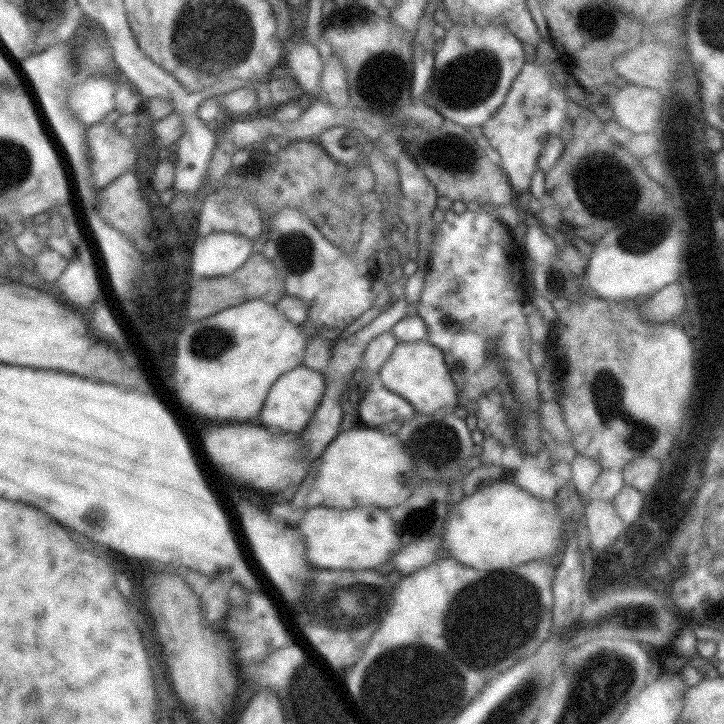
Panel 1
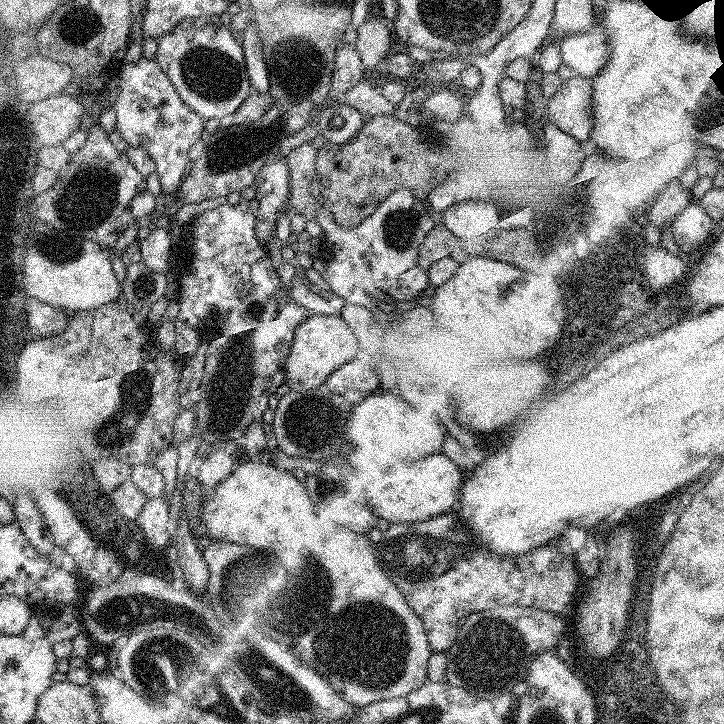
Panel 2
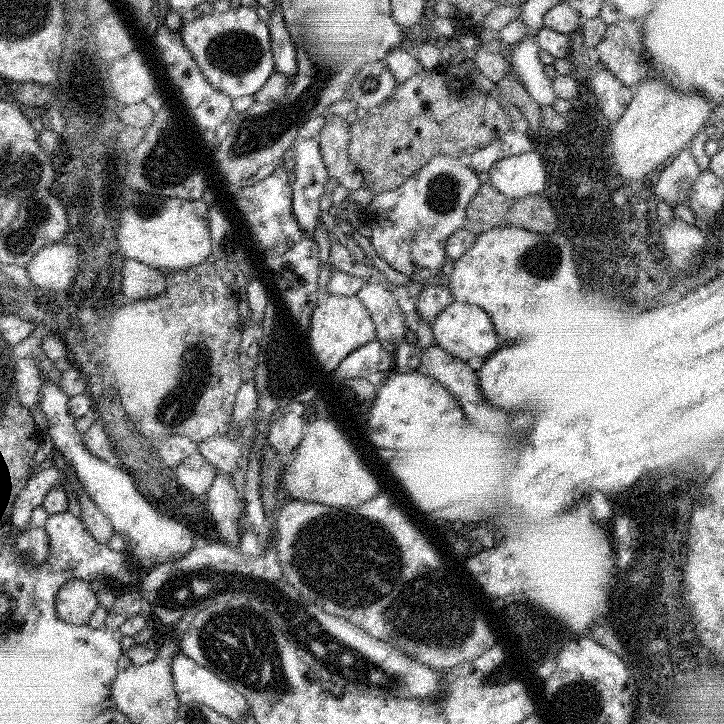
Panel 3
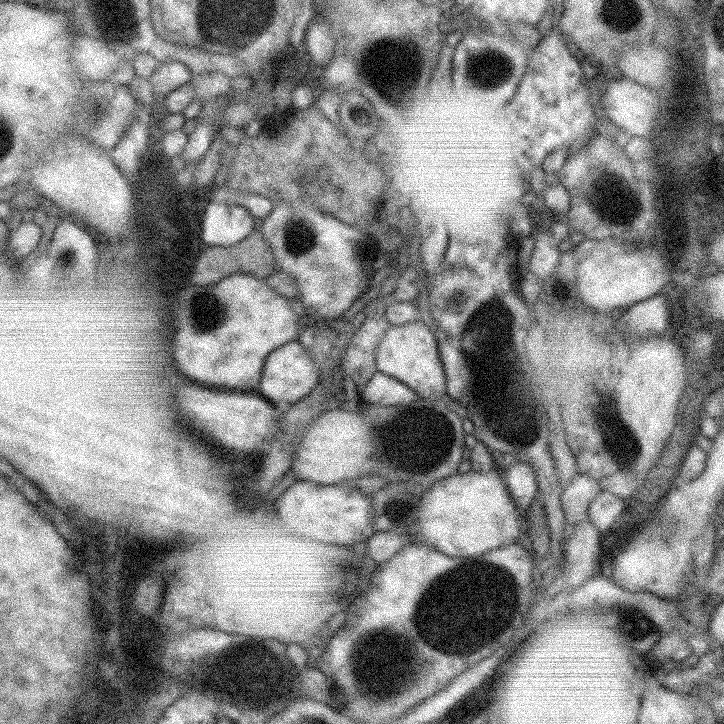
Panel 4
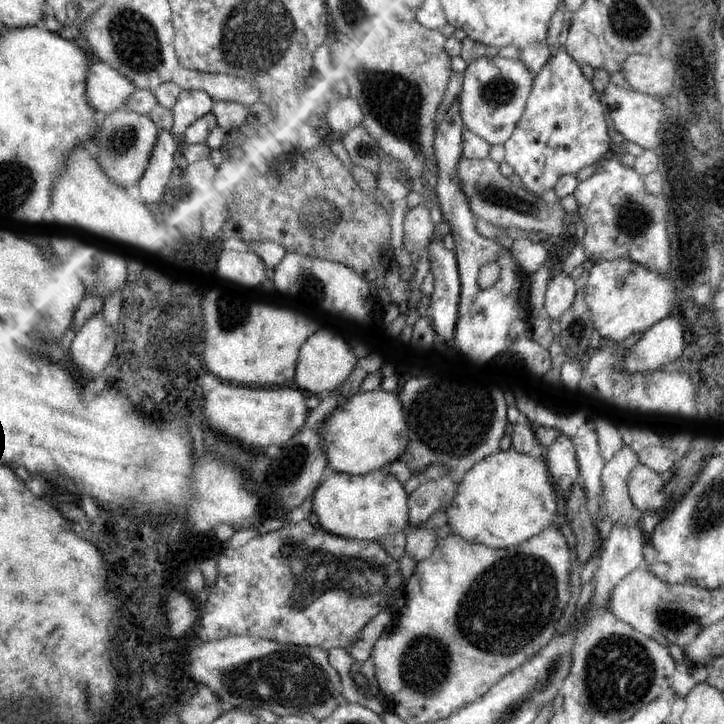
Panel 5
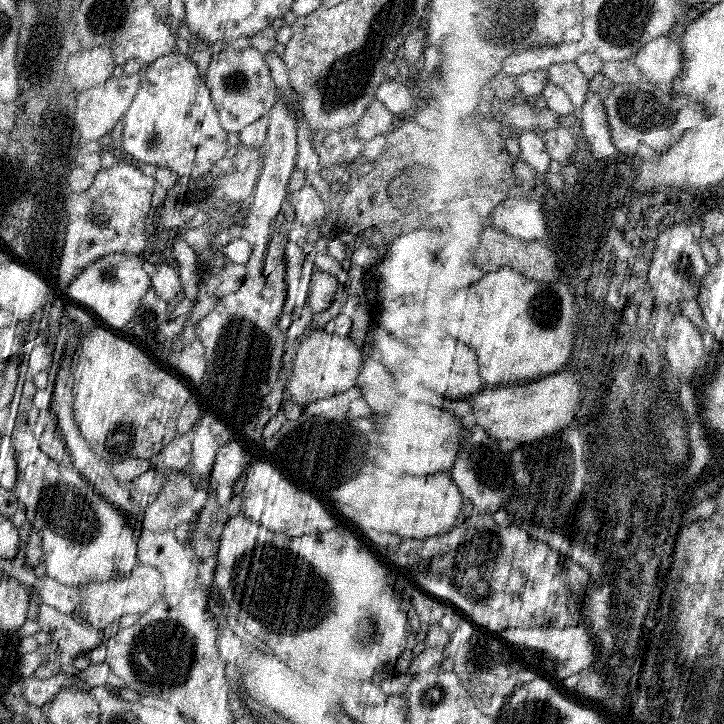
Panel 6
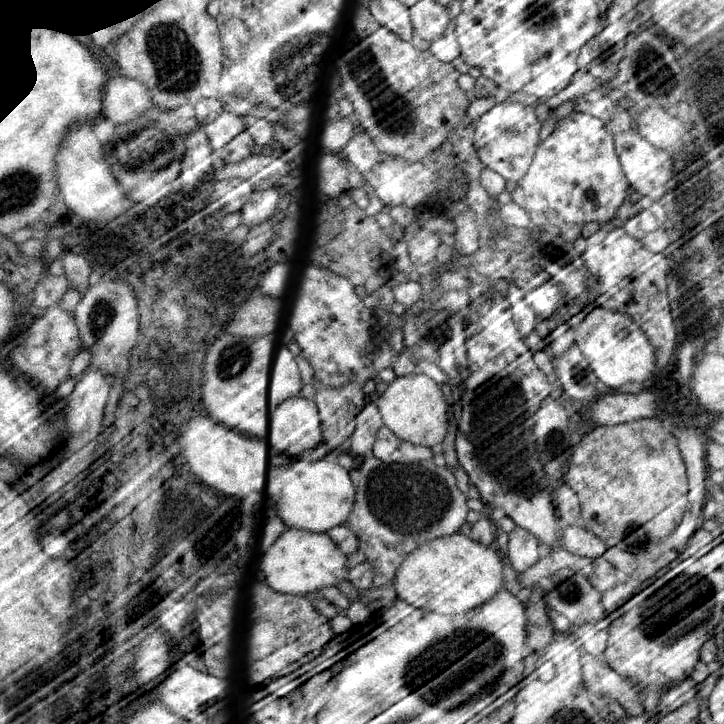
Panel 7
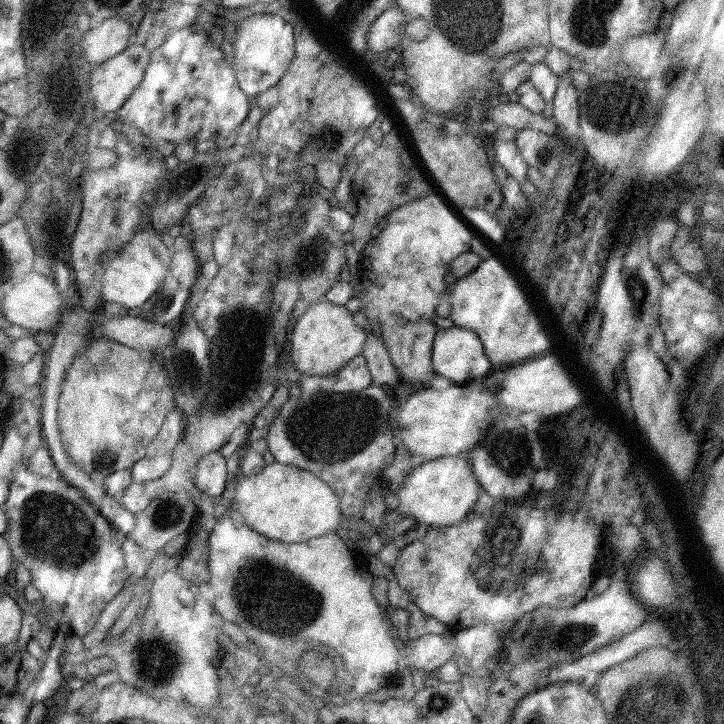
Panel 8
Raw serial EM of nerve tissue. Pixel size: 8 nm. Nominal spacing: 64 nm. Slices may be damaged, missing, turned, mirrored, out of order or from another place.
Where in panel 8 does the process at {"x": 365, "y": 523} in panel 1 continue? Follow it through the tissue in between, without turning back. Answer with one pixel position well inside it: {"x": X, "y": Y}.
{"x": 441, "y": 491}

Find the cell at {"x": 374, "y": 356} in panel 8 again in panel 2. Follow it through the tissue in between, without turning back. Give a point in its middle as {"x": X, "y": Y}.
{"x": 362, "y": 321}

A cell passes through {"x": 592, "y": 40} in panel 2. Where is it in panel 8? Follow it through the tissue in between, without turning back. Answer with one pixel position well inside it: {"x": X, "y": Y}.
{"x": 648, "y": 55}

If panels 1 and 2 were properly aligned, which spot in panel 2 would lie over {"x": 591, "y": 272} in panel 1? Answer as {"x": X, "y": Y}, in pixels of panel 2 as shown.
{"x": 109, "y": 277}

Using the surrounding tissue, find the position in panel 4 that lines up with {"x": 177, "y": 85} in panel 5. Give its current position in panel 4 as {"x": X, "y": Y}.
{"x": 153, "y": 58}

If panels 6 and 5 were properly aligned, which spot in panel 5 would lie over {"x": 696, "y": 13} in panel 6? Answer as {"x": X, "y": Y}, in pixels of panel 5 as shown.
{"x": 62, "y": 39}

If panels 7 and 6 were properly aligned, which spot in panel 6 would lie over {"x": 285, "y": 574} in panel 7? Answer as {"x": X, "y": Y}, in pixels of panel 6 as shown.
{"x": 438, "y": 519}

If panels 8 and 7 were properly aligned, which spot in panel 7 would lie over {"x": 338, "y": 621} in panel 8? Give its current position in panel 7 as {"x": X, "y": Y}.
{"x": 386, "y": 690}

